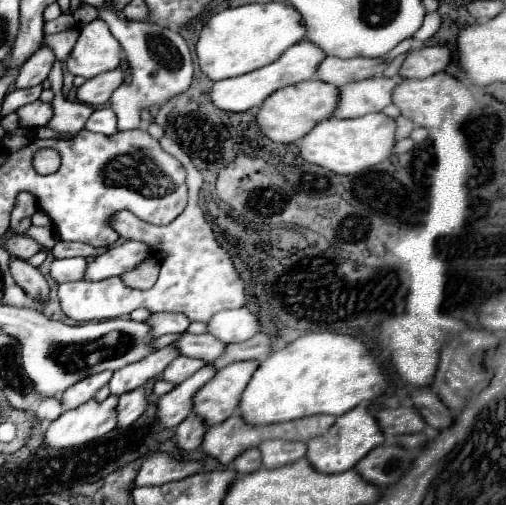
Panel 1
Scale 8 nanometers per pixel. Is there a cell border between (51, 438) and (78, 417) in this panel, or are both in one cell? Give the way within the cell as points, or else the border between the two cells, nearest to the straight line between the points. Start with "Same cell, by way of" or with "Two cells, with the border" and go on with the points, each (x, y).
Same cell, by way of (66, 437)

